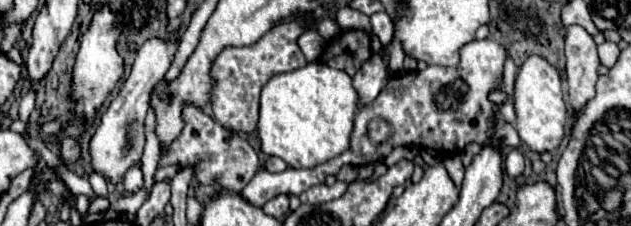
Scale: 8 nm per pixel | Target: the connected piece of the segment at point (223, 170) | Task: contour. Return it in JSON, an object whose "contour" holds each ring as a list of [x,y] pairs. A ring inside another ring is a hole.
{"contour":[[[185,104],[183,108],[183,122],[185,128],[181,134],[167,146],[167,152],[159,158],[159,168],[163,166],[179,166],[179,168],[193,168],[197,184],[219,184],[219,188],[225,188],[229,192],[241,192],[249,180],[259,172],[259,158],[251,144],[233,134],[227,132],[221,124],[213,122],[211,116],[207,116],[201,108],[193,104]]]}

